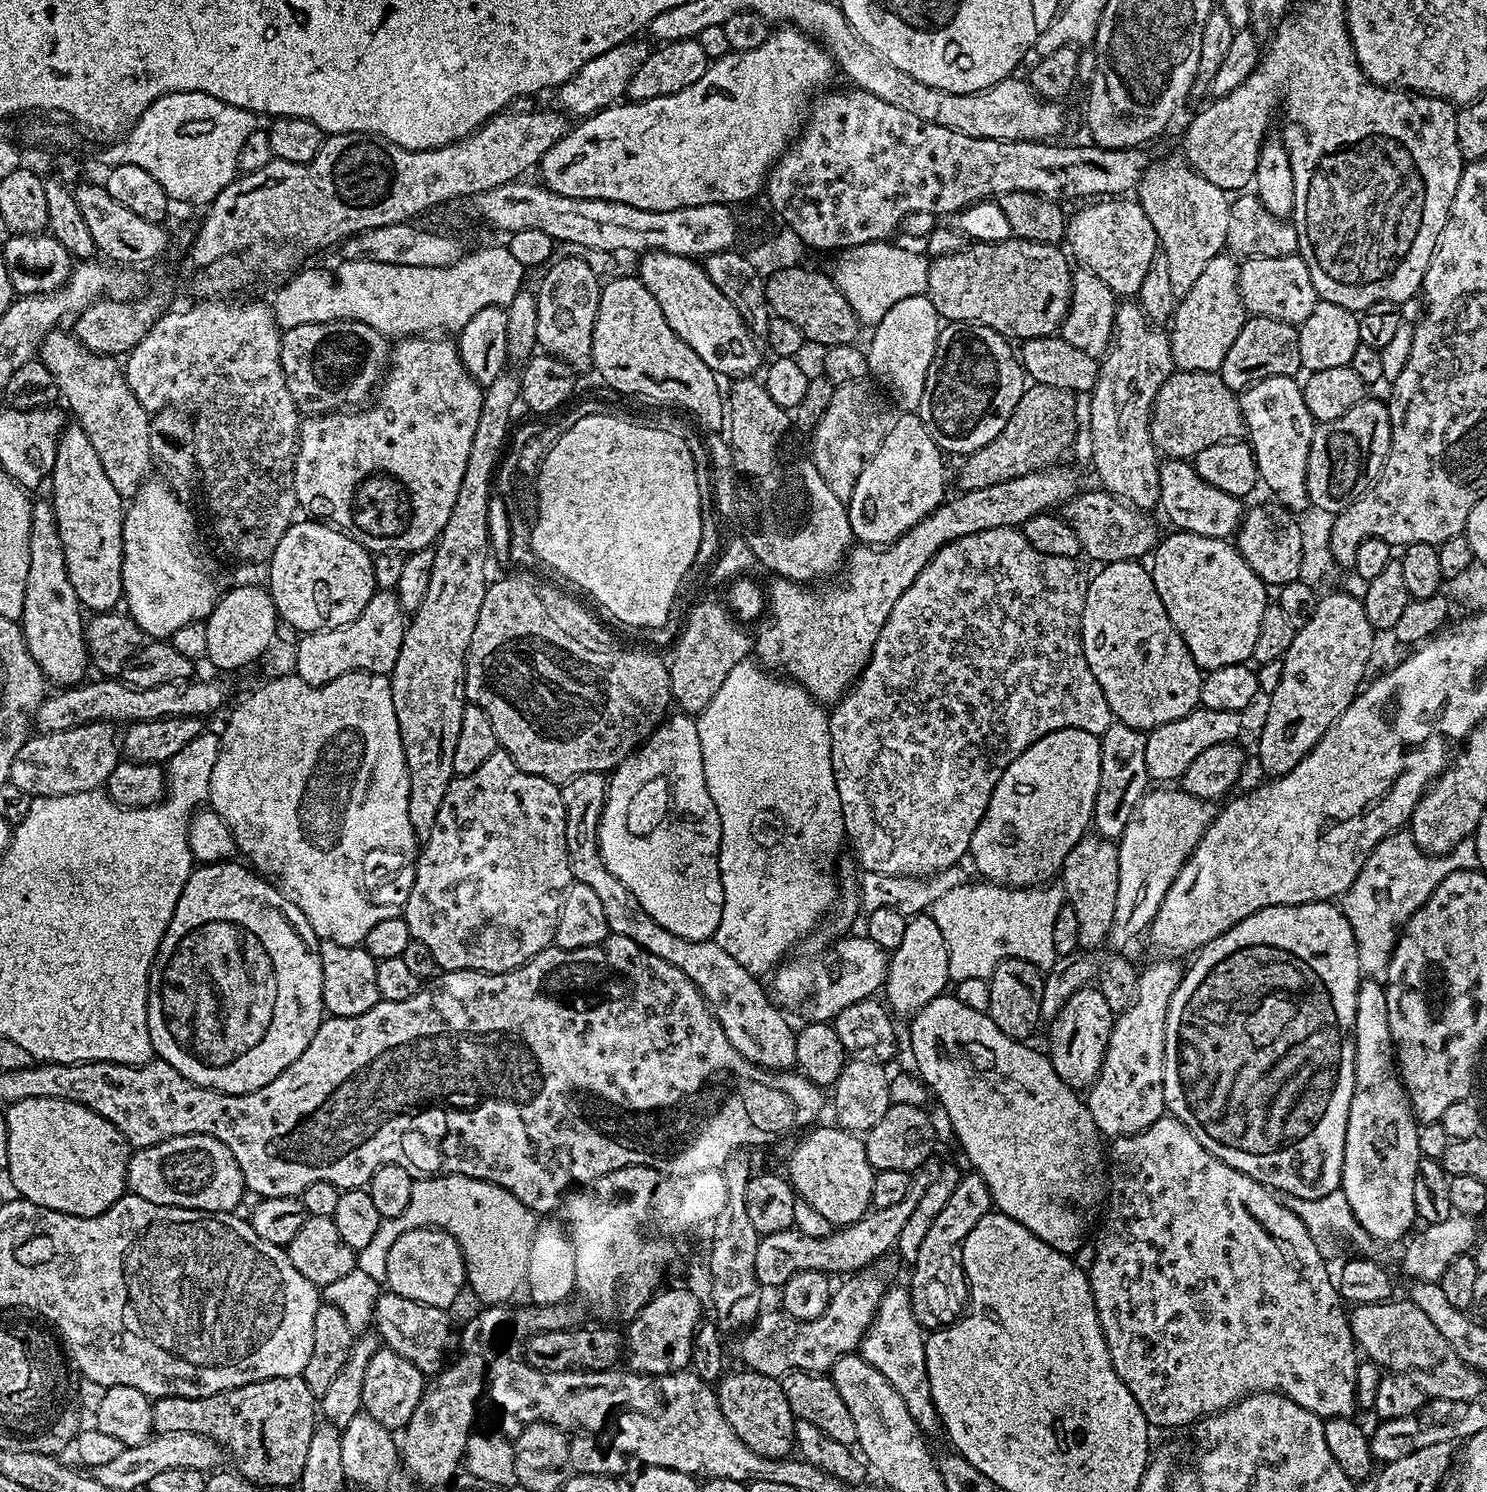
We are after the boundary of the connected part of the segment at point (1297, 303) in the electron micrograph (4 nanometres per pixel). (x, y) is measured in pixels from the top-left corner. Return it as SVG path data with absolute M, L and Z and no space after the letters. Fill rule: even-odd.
M1298 254L1282 258L1249 256L1239 265L1238 271L1238 286L1245 313L1278 318L1278 322L1297 326L1310 318L1310 310L1314 310L1318 297L1314 282L1310 282L1310 270Z

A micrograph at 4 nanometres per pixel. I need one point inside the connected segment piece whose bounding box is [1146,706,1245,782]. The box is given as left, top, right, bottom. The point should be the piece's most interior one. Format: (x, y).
(1171, 747)

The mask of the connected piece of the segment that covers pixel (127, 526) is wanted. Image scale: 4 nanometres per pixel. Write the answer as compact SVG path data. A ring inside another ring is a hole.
M149 478L136 493L134 499L127 505L124 513L124 529L122 530L122 542L124 543L124 557L122 558L122 582L124 583L123 603L126 605L128 615L134 618L134 622L144 631L148 638L170 638L174 630L179 630L181 626L186 626L186 622L191 620L205 621L216 606L216 602L222 595L222 587L216 581L216 568L212 565L212 560L208 557L208 552L204 549L204 544L200 541L200 532L196 529L196 520L192 517L192 512L183 504L181 497L173 492L172 488L165 484L163 479Z

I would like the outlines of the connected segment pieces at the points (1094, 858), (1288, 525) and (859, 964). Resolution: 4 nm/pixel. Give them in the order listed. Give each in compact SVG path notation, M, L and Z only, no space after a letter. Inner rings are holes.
M1085 834L1066 854L1062 869L1062 887L1067 903L1074 906L1078 919L1080 948L1092 948L1104 944L1112 931L1114 907L1118 902L1118 847L1113 841L1095 834Z
M1275 502L1251 506L1244 513L1235 533L1234 543L1250 570L1254 570L1254 574L1258 574L1258 578L1263 580L1265 585L1279 586L1300 578L1305 536L1301 521L1296 520L1299 519L1293 513Z
M867 934L852 935L837 939L840 940L837 944L830 945L817 956L808 956L805 960L789 959L771 973L771 995L785 1013L801 1012L808 1022L832 1022L846 1006L875 997L876 991L879 993L885 987L889 953Z

